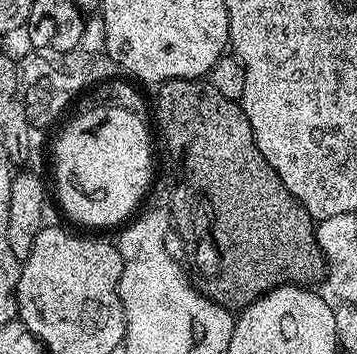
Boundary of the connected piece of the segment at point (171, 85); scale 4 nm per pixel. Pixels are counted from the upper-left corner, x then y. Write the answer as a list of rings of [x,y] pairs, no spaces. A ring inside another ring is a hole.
[[[182,77],[162,82],[156,89],[159,90],[155,93],[155,101],[153,97],[156,125],[154,128],[157,130],[158,140],[159,137],[163,140],[163,149],[167,152],[168,157],[167,197],[171,200],[169,212],[174,221],[174,229],[184,240],[186,256],[189,261],[191,259],[191,265],[195,268],[194,280],[203,296],[223,309],[242,311],[248,309],[257,299],[264,297],[270,289],[276,289],[282,285],[314,286],[325,273],[321,247],[318,246],[315,234],[316,222],[309,215],[309,211],[305,211],[305,207],[301,207],[301,203],[292,195],[289,187],[285,187],[285,183],[281,183],[281,175],[277,175],[277,171],[273,171],[273,167],[269,167],[269,159],[265,159],[265,155],[261,155],[261,151],[257,147],[257,139],[253,139],[253,127],[249,127],[249,119],[245,115],[242,104],[233,99],[225,99],[225,95],[221,95],[221,91],[217,91],[217,87],[213,87],[213,83],[209,79]]]

